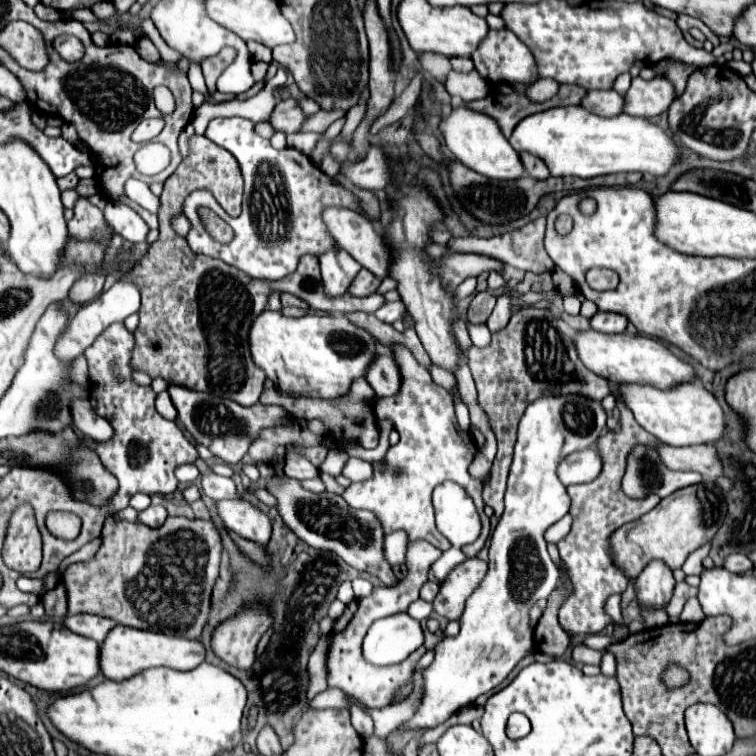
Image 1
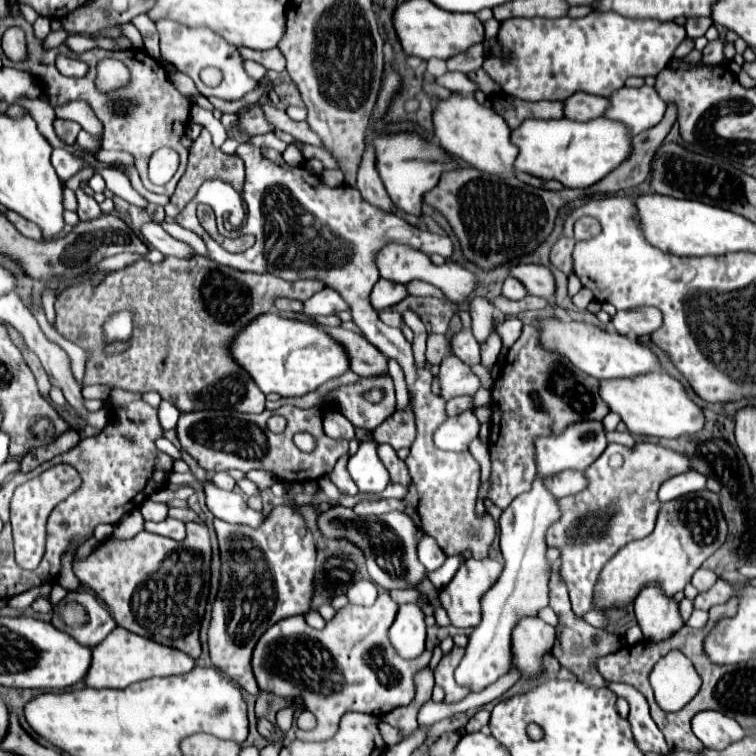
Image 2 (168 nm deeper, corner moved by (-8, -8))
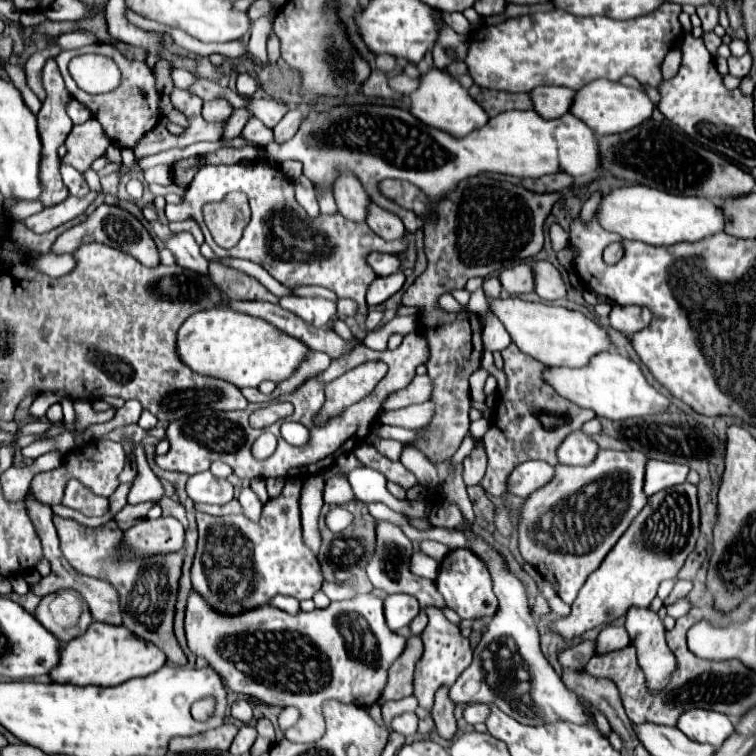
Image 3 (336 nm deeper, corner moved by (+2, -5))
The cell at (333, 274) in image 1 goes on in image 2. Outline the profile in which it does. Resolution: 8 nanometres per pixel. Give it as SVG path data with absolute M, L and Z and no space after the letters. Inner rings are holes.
M326 286L318 294L314 294L308 302L304 302L304 312L312 314L312 316L318 316L318 314L328 316L328 314L336 314L340 310L350 310L350 306L340 296L340 292L332 290L330 286Z

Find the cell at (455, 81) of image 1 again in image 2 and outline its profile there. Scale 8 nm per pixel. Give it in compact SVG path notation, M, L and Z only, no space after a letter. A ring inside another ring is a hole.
M590 12L584 18L510 18L500 24L498 40L512 54L512 66L504 66L504 62L496 62L496 58L484 60L484 72L502 86L502 90L514 98L526 102L538 100L566 100L576 92L588 92L610 98L612 92L620 90L630 76L656 76L664 70L678 44L686 38L684 26L674 22L660 22L654 18L628 18L616 12Z

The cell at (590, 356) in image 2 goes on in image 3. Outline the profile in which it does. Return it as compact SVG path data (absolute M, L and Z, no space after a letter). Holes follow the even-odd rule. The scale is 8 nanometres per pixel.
M486 297L490 311L504 323L506 331L512 337L512 343L526 355L532 355L536 361L552 367L582 367L590 355L596 351L610 351L610 337L596 321L584 317L580 311L570 311L566 307L556 307L548 303L530 303L518 297L508 299L490 299Z

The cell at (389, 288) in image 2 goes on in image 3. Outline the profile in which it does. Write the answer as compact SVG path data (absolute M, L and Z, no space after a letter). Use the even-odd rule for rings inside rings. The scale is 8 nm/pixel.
M396 273L396 275L386 275L386 277L376 277L374 283L370 285L368 293L366 293L366 303L372 305L380 305L384 303L388 297L392 297L396 291L400 291L404 285L404 273Z

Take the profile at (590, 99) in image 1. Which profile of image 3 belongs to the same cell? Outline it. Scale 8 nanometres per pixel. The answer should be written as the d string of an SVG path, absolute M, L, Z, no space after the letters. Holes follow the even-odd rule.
M536 87L534 91L530 91L534 111L546 119L556 119L570 111L572 99L574 91L570 91L568 87Z

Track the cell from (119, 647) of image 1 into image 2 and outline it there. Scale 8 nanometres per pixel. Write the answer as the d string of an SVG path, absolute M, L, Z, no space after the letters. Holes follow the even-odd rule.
M116 628L100 646L92 650L92 666L88 670L88 680L86 686L92 688L126 688L134 682L148 680L154 676L174 676L174 674L188 674L194 670L196 660L190 658L188 654L162 646L158 642L152 642L148 638L142 638L138 634L132 634L124 628Z

